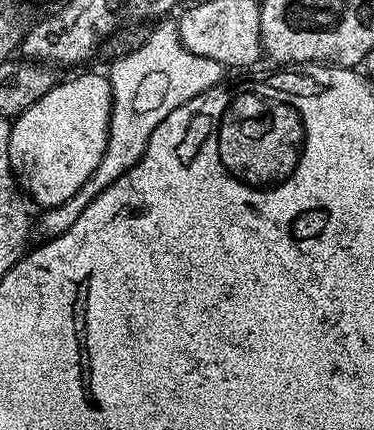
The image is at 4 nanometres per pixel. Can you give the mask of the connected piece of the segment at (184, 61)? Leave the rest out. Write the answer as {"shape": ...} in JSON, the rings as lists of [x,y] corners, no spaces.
{"shape":[[[172,20],[153,25],[156,27],[149,32],[148,39],[132,51],[129,49],[121,53],[117,57],[121,58],[113,64],[112,71],[107,71],[107,80],[112,85],[112,115],[108,125],[106,152],[102,160],[98,160],[98,168],[94,168],[90,180],[86,180],[86,184],[82,184],[82,188],[78,188],[78,192],[74,192],[70,200],[41,209],[37,218],[35,215],[30,234],[37,243],[49,242],[66,233],[74,220],[82,216],[86,204],[90,204],[102,191],[110,188],[110,184],[114,184],[118,176],[134,168],[134,164],[138,164],[138,160],[146,152],[146,144],[154,128],[158,128],[158,124],[162,124],[162,120],[166,120],[166,116],[170,116],[174,108],[186,104],[186,100],[194,100],[194,96],[225,81],[226,67],[218,64],[218,60],[194,56],[194,52],[190,52],[182,44],[176,25]]]}

